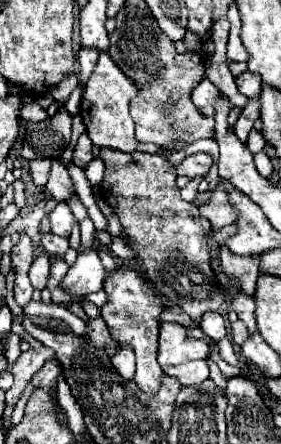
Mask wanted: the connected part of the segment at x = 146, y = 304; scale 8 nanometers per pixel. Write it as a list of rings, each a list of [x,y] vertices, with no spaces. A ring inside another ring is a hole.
[[[121,266],[115,268],[105,276],[105,286],[103,290],[107,292],[107,304],[101,308],[101,318],[111,330],[111,336],[117,342],[131,344],[137,356],[137,372],[135,372],[135,382],[139,388],[147,394],[157,394],[159,390],[159,380],[163,376],[163,370],[157,362],[157,336],[159,336],[159,316],[165,310],[163,300],[155,294],[153,286],[145,282],[141,272],[135,266]]]

